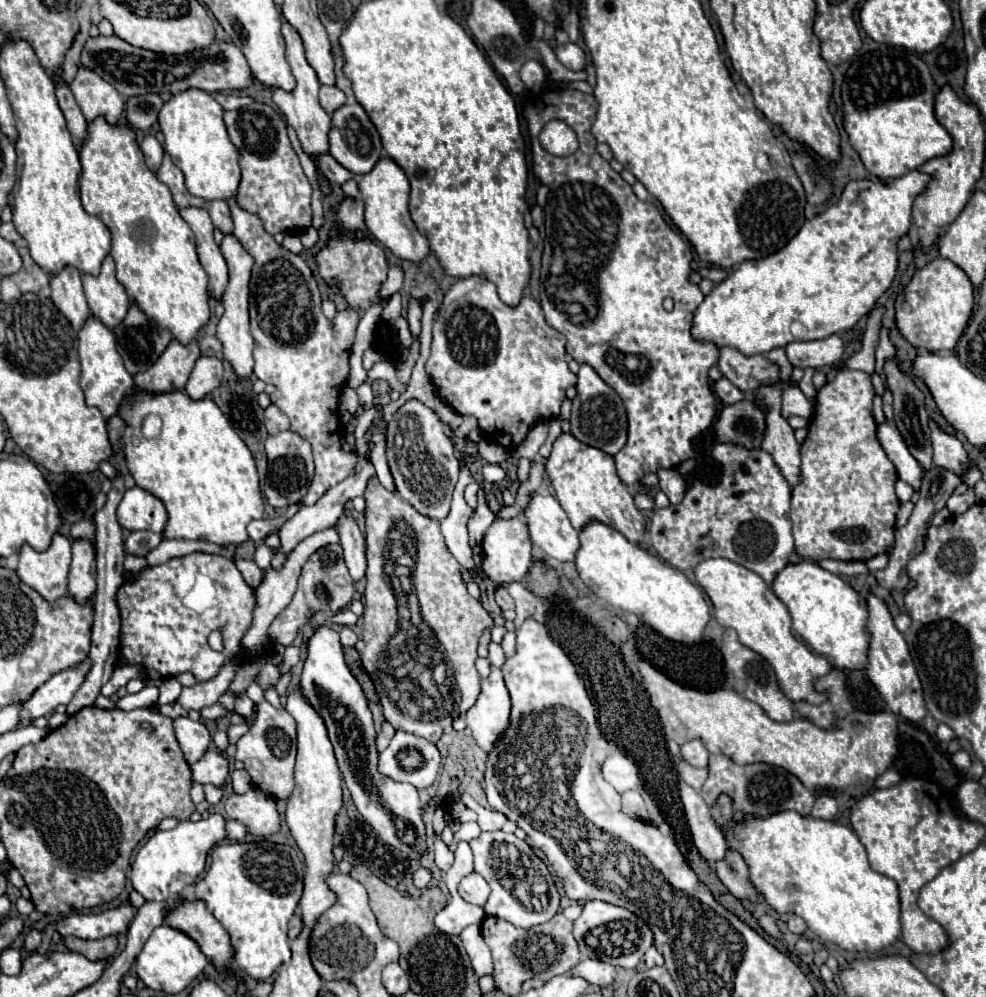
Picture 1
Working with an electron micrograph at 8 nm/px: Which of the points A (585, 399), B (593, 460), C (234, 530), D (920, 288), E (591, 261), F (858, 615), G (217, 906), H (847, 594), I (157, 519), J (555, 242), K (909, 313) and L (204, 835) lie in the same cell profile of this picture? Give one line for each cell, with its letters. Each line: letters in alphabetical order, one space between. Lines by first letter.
A
B
C
D K
E J
F H
G
I
L

